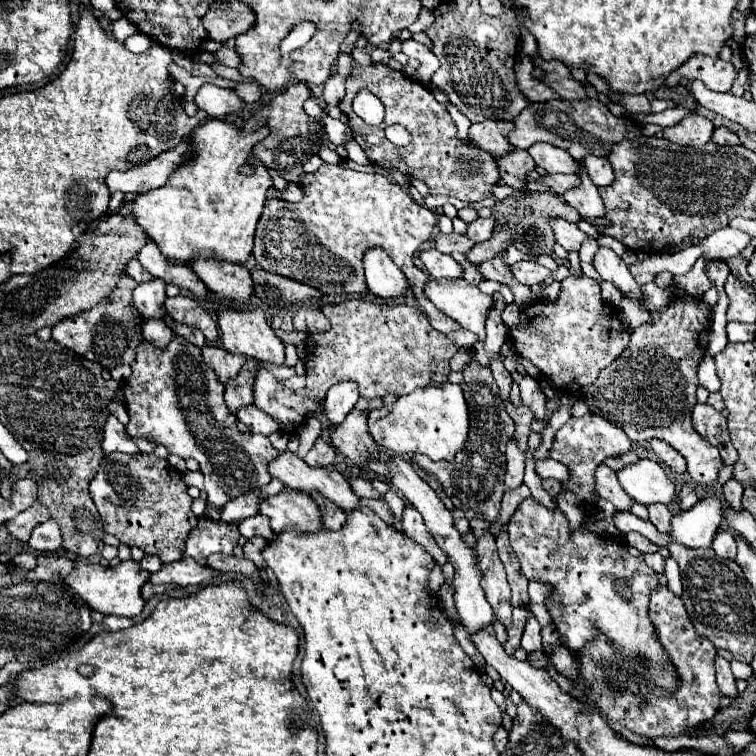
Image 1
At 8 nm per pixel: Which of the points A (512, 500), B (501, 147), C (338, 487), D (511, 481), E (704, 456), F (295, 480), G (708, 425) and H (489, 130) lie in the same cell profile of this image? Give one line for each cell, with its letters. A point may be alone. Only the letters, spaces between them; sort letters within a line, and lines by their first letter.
A
B H
C F
D
E
G

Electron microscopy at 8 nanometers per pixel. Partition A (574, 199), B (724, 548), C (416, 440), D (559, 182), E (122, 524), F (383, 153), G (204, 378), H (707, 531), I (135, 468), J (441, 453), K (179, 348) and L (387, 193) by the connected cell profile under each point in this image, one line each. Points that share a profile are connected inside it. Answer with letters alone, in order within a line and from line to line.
A
B
C J
D
E I
F
G K
H
L

